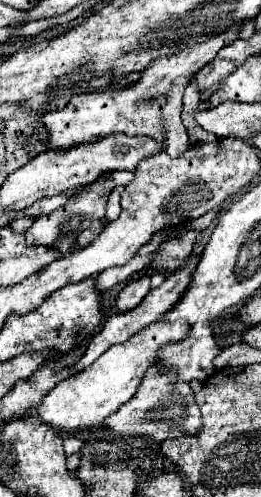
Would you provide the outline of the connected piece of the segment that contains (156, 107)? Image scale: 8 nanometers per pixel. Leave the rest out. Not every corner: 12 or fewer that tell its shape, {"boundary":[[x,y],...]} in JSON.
{"boundary":[[242,22],[44,114],[48,150],[150,136],[180,156],[188,80]]}

